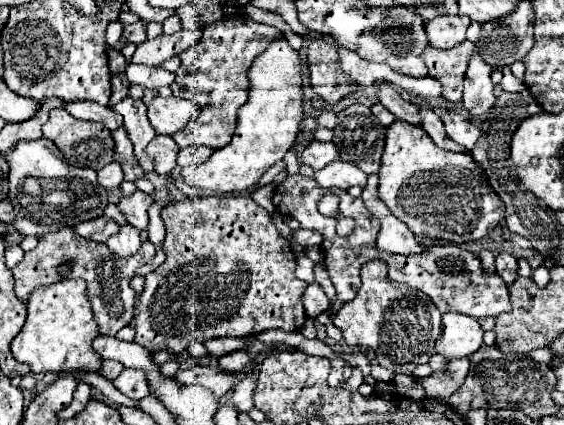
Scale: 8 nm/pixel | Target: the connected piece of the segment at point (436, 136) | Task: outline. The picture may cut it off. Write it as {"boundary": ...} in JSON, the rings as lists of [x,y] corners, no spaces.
{"boundary":[[[421,106],[421,116],[423,116],[423,130],[431,136],[431,140],[437,146],[441,146],[445,150],[453,150],[453,152],[467,152],[467,150],[463,150],[463,146],[459,146],[457,142],[451,142],[451,138],[447,138],[443,122],[439,120],[439,116],[433,110],[427,110]]]}

